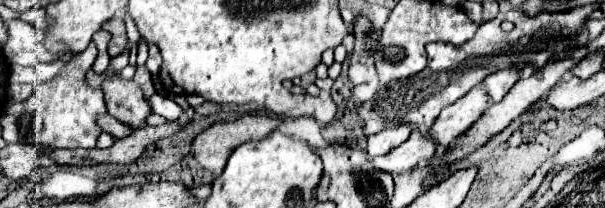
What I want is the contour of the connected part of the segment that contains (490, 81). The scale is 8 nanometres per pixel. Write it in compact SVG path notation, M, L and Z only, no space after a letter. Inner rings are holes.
M514 66L500 70L500 72L494 72L494 76L488 76L484 80L484 88L490 94L490 100L500 102L518 78L520 78L520 70L514 68Z

